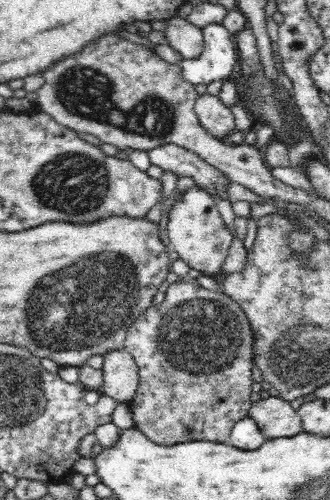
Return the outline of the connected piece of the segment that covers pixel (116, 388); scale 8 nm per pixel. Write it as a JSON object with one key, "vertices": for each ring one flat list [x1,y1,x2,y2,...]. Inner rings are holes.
{"vertices":[[125,349,107,352,103,355,103,394,119,402,129,402,139,384,138,367]]}

